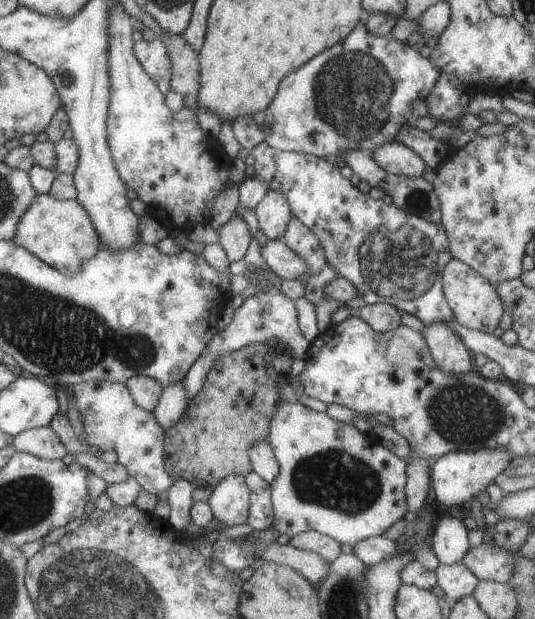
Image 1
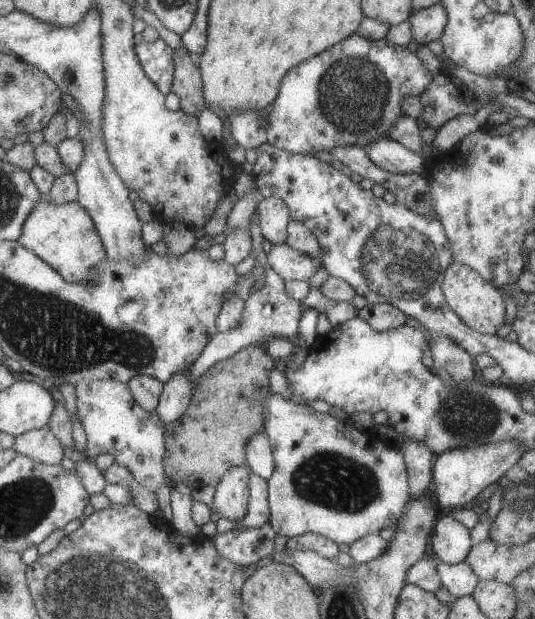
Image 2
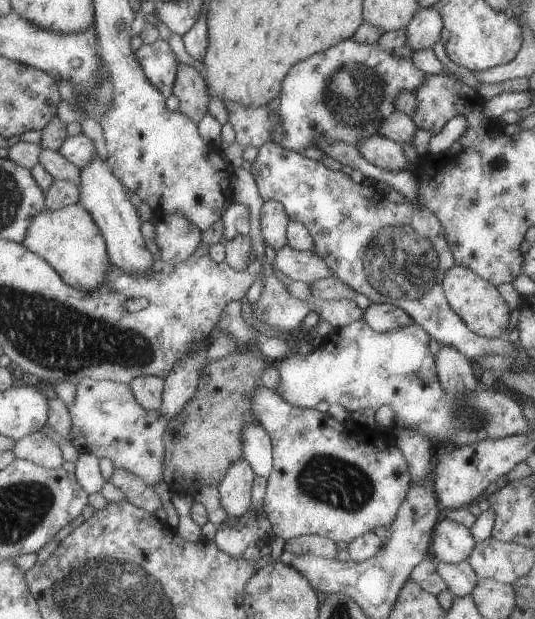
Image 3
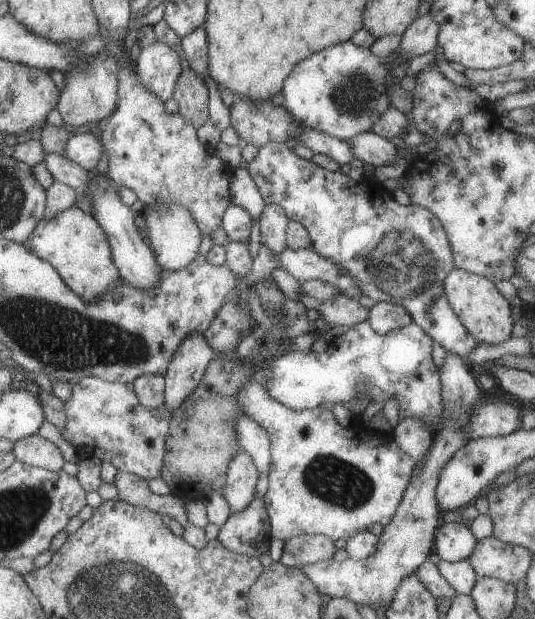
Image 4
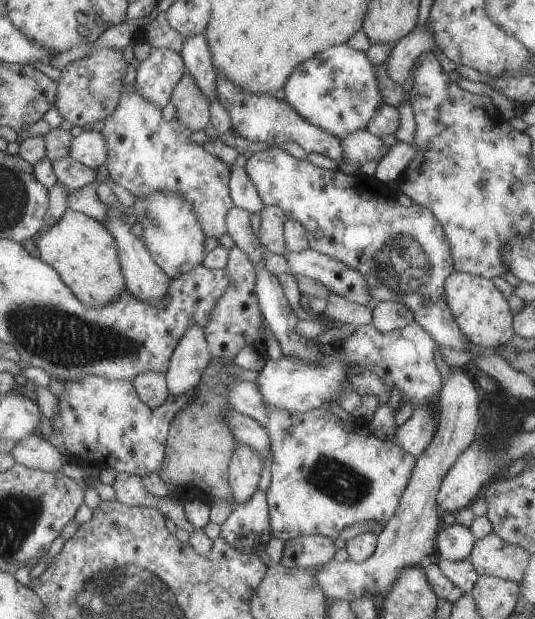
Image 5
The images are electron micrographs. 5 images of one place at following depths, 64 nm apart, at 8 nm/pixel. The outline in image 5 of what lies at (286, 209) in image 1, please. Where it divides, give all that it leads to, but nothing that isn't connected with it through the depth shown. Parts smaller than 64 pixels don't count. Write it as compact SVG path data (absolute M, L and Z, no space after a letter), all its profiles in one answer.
M264 206L260 210L260 227L258 230L258 241L270 253L283 255L284 247L284 212L276 206Z

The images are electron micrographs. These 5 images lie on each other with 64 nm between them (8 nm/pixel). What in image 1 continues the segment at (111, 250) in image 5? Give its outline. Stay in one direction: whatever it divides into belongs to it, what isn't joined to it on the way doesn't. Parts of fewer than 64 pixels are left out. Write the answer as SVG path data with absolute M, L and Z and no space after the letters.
M35 195L25 212L21 212L12 241L35 255L41 262L65 276L73 276L84 260L98 253L100 240L85 209L76 199L59 201L51 195Z

